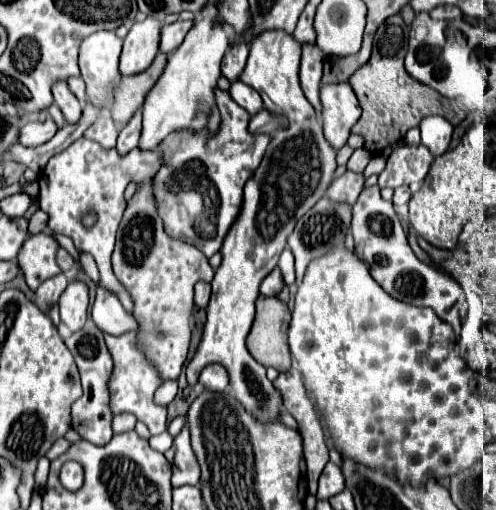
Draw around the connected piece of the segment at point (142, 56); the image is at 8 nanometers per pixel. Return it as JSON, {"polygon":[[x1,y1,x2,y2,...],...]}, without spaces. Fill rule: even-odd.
{"polygon":[[146,17,144,21,136,21,132,25,124,39,124,49,120,57,122,75,136,75,150,67,160,49,160,29,162,23,152,17]]}

